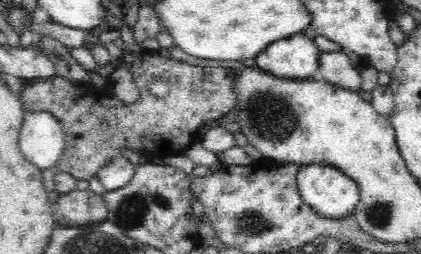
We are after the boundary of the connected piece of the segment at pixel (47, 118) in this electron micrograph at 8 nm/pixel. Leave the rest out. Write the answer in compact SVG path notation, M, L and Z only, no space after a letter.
M25 111L18 144L28 163L42 171L55 169L65 147L60 122L49 112Z

